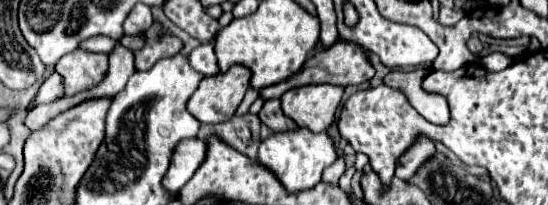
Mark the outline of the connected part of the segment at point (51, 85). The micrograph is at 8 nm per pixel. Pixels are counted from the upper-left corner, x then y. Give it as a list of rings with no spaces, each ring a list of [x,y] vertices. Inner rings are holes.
[[[51,73],[43,85],[39,87],[39,93],[37,93],[37,105],[39,103],[49,103],[49,101],[55,101],[63,95],[63,83],[61,83],[61,75],[57,73]]]

